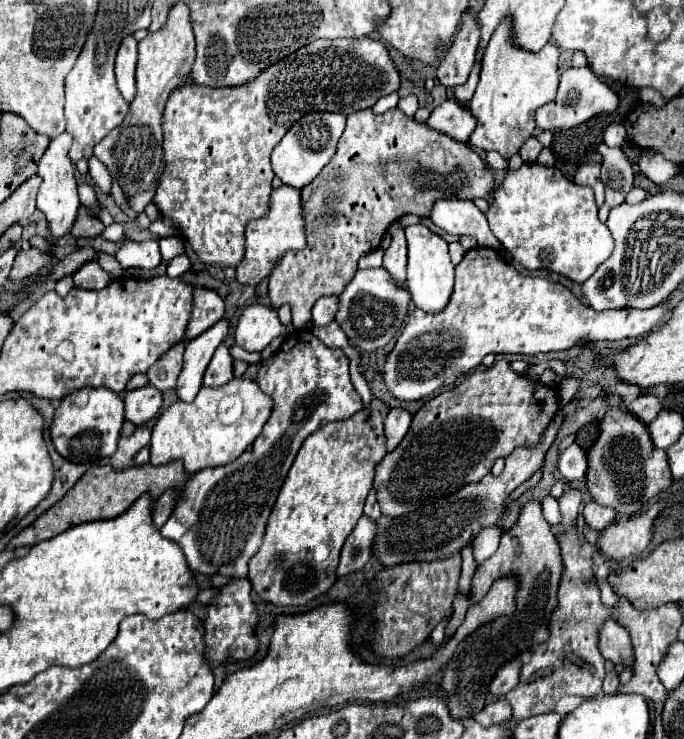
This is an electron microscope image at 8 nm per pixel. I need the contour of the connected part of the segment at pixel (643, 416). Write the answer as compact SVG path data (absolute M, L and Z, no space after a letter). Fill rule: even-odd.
M654 394L638 396L636 400L632 400L632 402L628 404L628 410L630 410L632 414L636 414L642 422L652 422L652 420L660 414L662 408L664 408L664 406L662 406L660 398L654 396Z

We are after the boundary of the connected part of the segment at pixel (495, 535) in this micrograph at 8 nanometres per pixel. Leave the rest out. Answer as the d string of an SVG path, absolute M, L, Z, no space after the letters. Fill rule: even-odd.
M496 527L485 528L482 534L472 542L473 556L478 564L482 558L489 558L497 550L501 538L501 531Z

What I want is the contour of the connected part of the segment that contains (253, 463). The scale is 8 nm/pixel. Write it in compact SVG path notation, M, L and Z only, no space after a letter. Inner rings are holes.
M310 328L290 332L280 350L262 362L256 382L274 400L262 434L234 462L192 474L174 512L160 528L168 540L180 544L192 572L246 578L248 562L264 542L268 516L304 438L320 426L346 420L364 408L350 380L348 364L342 348L328 348Z

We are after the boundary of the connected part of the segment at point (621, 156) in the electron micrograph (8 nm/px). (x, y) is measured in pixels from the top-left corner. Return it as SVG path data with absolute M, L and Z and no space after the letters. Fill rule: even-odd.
M600 144L598 152L602 156L602 184L606 188L606 200L600 206L600 222L606 222L608 212L614 206L620 206L626 194L632 190L632 162L622 148Z

